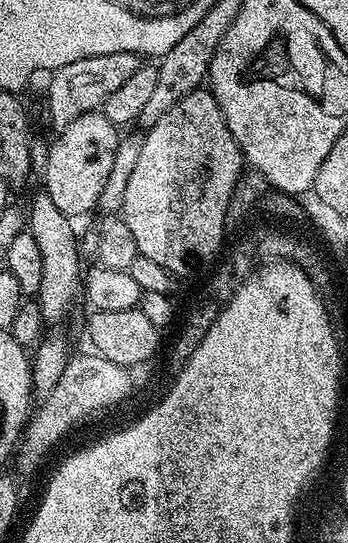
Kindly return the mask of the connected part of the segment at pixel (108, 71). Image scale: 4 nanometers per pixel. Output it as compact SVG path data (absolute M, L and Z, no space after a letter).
M102 53L94 57L82 57L82 61L70 61L70 65L62 65L58 70L51 72L48 83L48 119L56 129L70 125L74 117L87 111L98 111L103 108L106 97L118 89L118 85L126 82L142 65L141 56L136 53Z

